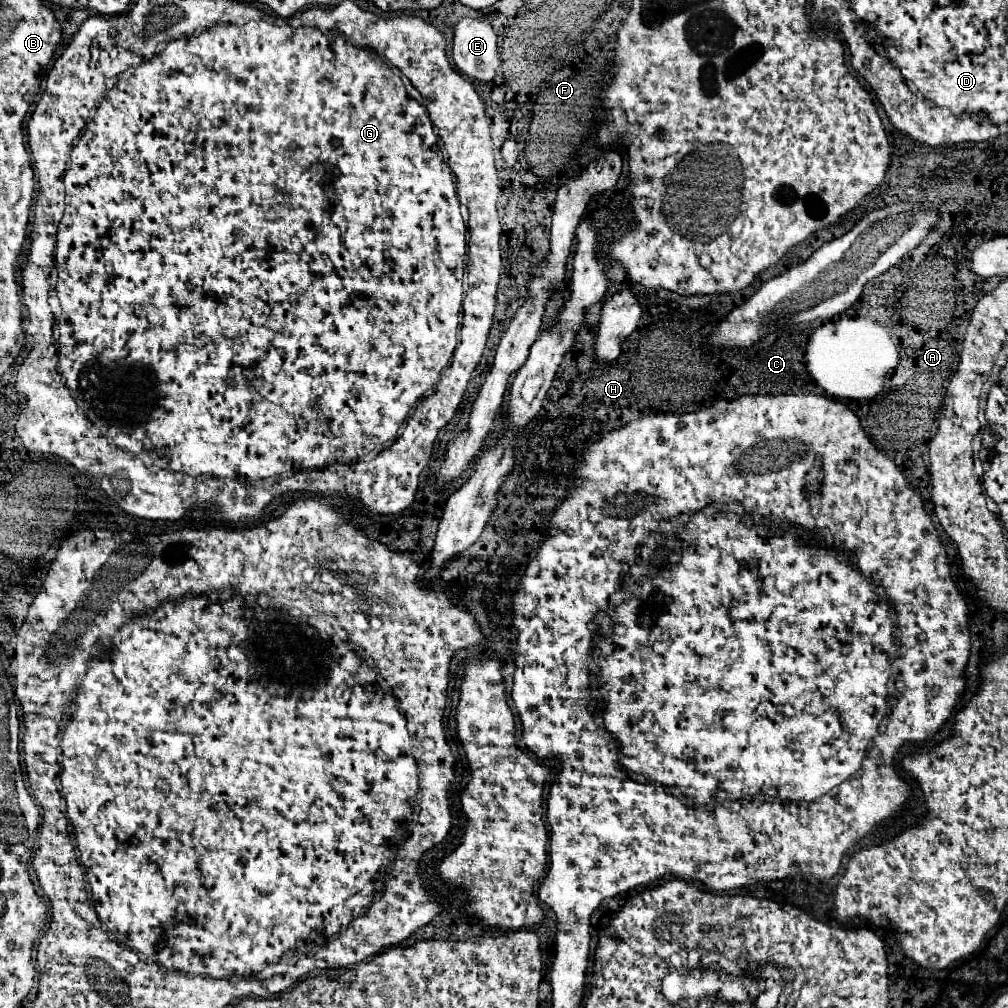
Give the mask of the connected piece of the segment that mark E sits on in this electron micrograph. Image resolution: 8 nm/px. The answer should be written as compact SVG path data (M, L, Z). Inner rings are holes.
M460 19L454 27L452 59L472 79L492 81L500 67L500 39L484 19Z

